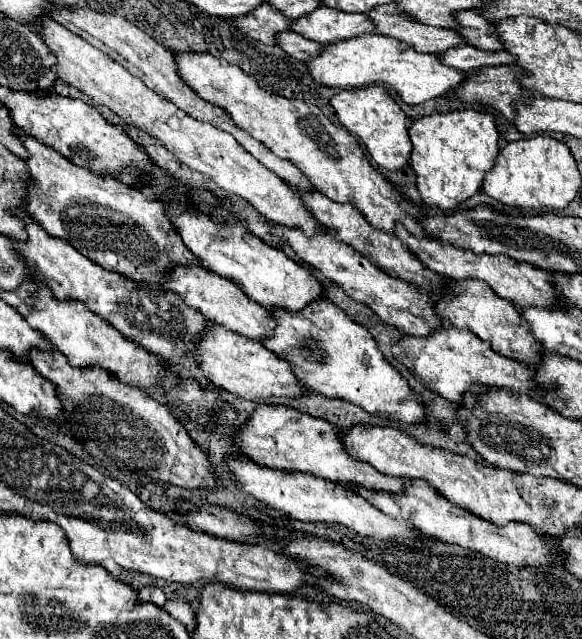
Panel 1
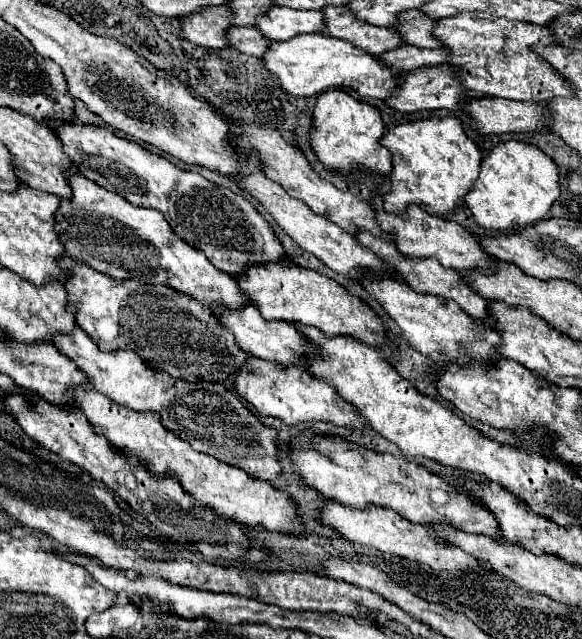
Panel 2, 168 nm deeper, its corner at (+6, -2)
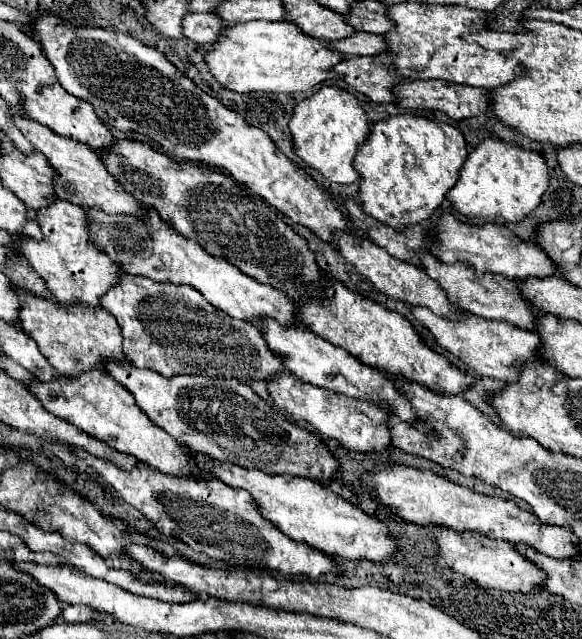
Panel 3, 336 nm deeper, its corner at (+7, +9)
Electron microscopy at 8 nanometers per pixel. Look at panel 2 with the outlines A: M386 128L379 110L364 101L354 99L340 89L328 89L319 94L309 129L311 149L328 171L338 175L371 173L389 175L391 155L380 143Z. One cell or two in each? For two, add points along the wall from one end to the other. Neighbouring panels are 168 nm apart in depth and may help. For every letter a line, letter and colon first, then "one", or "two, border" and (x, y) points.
A: one

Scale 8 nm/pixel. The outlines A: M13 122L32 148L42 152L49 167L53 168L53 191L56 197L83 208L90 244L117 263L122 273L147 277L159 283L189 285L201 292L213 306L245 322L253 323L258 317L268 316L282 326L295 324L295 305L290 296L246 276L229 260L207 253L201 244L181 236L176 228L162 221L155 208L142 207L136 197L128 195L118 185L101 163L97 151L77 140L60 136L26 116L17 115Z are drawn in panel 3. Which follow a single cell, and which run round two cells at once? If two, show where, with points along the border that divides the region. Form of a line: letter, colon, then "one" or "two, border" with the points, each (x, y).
A: two, border (82, 207), (88, 205), (103, 209), (108, 213), (135, 215), (142, 214), (145, 208)

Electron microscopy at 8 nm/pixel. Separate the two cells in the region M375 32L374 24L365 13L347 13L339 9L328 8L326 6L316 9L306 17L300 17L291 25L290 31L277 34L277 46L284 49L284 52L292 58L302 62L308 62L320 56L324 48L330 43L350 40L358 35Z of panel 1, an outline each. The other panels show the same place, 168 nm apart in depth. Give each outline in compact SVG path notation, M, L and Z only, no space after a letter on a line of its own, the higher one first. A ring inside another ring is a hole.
M323 6L308 16L295 20L291 31L327 46L358 35L373 33L375 28L372 19L365 16L365 13L347 13Z
M285 31L277 34L277 46L284 49L284 52L292 58L296 58L302 62L308 62L313 58L320 56L327 47L318 41L311 41L306 37L300 36L295 31Z

